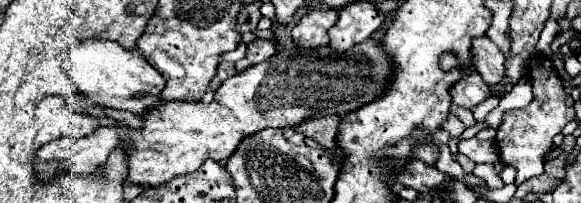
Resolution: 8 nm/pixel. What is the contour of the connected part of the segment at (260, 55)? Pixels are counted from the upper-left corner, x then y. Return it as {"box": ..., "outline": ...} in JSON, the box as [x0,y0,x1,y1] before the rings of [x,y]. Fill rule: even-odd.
{"box":[236,39,276,73],"outline":[[[256,39],[252,43],[248,43],[248,53],[242,61],[236,63],[236,71],[242,73],[244,69],[256,65],[256,63],[262,63],[266,61],[268,57],[272,57],[276,53],[276,45],[274,41],[266,41],[266,39]]]}

